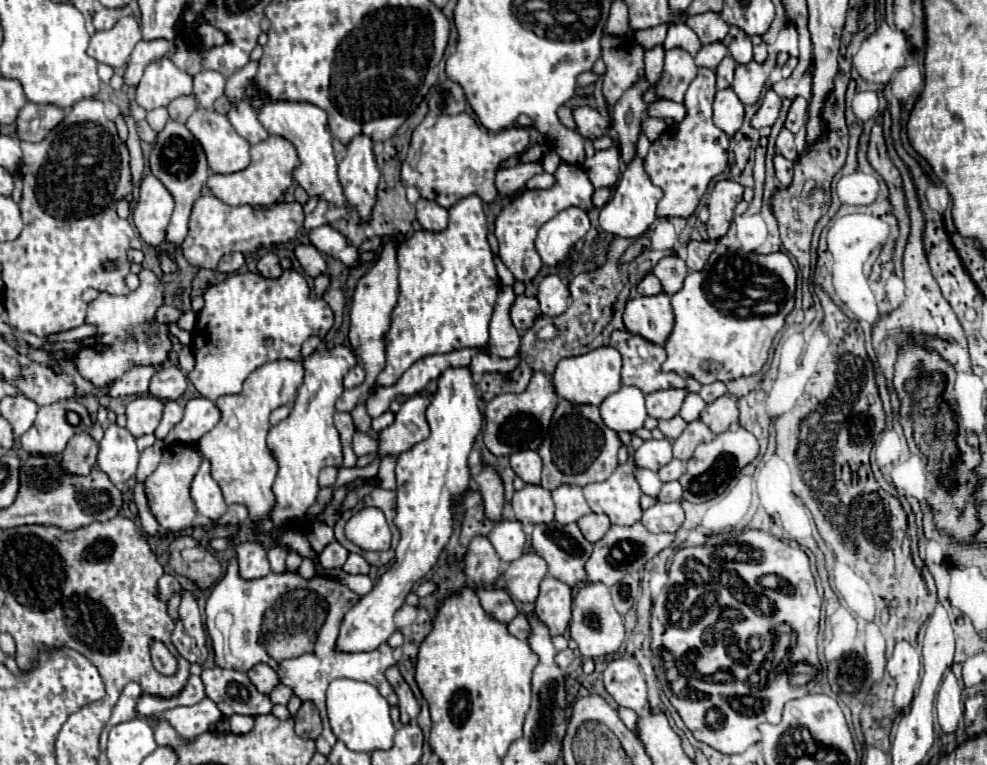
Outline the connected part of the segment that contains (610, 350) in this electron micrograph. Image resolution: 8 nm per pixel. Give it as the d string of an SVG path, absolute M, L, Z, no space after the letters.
M598 347L590 353L578 355L578 357L566 357L560 359L556 365L556 371L552 373L552 387L554 393L574 405L600 405L604 397L618 391L622 387L620 383L620 369L622 369L622 357L614 347Z

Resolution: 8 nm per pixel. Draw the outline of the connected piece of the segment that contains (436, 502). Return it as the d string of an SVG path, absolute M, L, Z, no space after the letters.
M448 367L438 377L438 391L430 403L430 437L416 443L410 451L398 455L398 513L394 523L400 529L402 539L396 547L396 563L378 579L374 589L344 615L340 635L336 639L338 651L374 651L396 631L394 613L404 605L412 585L432 569L452 535L452 501L456 495L468 489L468 455L480 427L482 415L478 409L478 395L470 367Z

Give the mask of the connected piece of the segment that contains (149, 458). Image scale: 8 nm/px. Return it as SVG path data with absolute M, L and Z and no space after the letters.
M156 441L152 447L142 451L140 465L138 465L138 471L136 471L136 481L144 481L156 469L160 455L162 455L162 447L164 447L164 441Z

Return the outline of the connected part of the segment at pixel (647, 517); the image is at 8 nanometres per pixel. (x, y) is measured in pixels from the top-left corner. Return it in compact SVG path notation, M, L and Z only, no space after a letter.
M656 503L644 511L642 523L650 533L674 533L684 523L680 503Z

